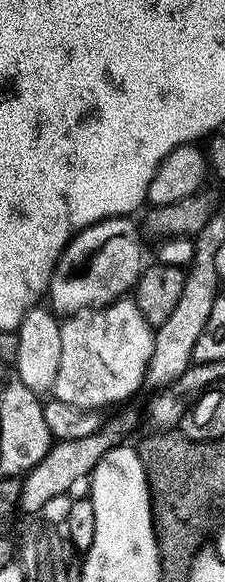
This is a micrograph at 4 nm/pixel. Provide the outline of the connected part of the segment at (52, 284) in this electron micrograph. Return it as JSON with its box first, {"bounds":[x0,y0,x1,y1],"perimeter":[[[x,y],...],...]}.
{"bounds":[47,215,143,315],"perimeter":[[[129,215],[108,217],[106,221],[89,225],[83,232],[76,233],[69,246],[61,253],[49,280],[47,301],[50,301],[48,304],[54,314],[68,315],[84,309],[101,309],[104,305],[111,304],[112,301],[122,300],[136,286],[143,268],[143,260],[141,261],[141,237],[143,238],[143,233],[138,222],[136,225],[133,220],[134,218]]]}

